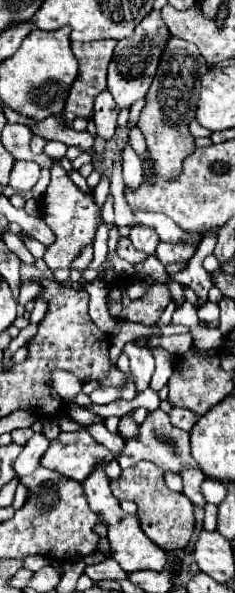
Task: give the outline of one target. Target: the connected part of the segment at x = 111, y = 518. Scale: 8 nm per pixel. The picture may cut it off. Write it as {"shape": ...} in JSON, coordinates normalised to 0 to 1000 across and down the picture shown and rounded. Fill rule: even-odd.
{"shape":[[[451,784],[409,788],[409,794],[357,811],[357,831],[366,831],[366,841],[374,841],[383,858],[426,868],[426,882],[443,882],[451,892],[460,892],[468,939],[494,943],[536,966],[596,963],[596,960],[689,963],[698,953],[706,953],[706,933],[613,902],[613,895],[596,892],[596,882],[587,882],[587,872],[579,868],[545,868],[545,865],[528,865],[511,858],[511,845],[468,828],[468,811],[443,801],[443,788]]]}

